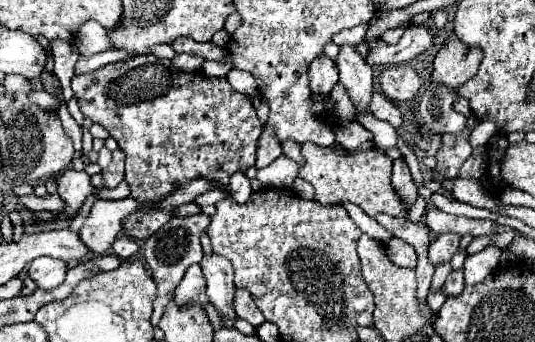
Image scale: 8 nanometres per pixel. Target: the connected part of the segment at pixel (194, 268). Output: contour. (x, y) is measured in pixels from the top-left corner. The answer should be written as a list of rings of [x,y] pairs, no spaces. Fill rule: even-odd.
[[[191,265],[185,271],[185,277],[177,285],[173,297],[175,297],[175,303],[181,309],[187,309],[187,305],[191,305],[191,303],[195,303],[201,309],[205,309],[207,295],[205,295],[205,277],[201,273],[201,265]]]

